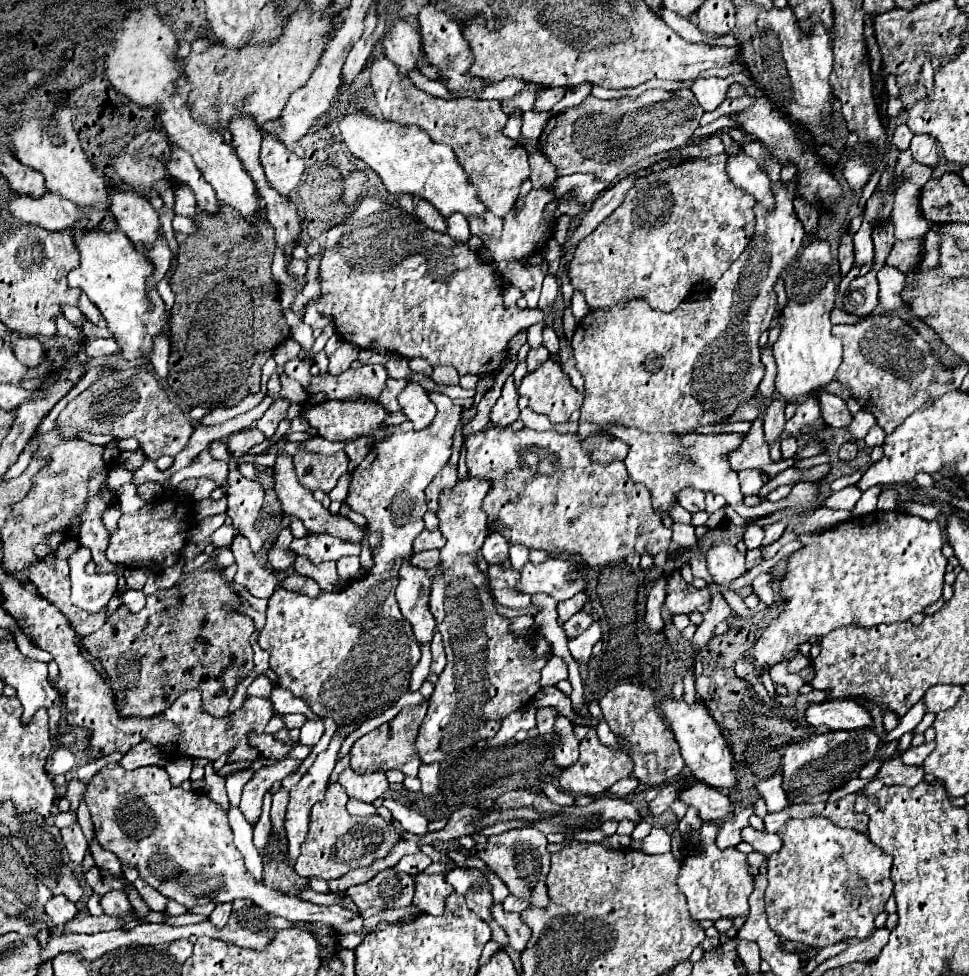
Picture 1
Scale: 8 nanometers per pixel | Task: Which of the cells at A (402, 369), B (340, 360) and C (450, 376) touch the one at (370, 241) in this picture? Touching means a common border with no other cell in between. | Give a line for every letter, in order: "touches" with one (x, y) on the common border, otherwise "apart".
A: touches (400, 355)
B: touches (353, 344)
C: touches (449, 365)

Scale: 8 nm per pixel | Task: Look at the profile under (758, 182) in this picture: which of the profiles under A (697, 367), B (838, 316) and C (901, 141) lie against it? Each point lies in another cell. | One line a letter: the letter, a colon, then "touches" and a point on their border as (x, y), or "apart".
A: touches (771, 190)
B: apart
C: apart

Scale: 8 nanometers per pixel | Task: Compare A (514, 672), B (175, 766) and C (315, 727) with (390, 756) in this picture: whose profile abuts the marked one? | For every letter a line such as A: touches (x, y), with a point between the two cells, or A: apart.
A: touches (418, 733)
B: apart
C: apart

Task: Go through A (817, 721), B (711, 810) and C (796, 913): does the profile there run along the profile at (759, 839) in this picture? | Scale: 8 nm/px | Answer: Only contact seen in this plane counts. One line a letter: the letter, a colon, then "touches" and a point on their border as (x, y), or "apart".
A: apart
B: apart
C: touches (781, 844)

